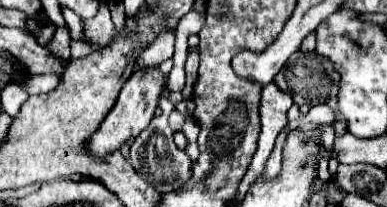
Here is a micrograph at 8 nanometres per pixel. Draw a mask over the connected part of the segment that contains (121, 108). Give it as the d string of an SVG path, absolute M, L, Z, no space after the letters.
M138 69L122 87L116 105L106 115L106 119L100 123L100 129L96 129L92 137L88 139L88 153L92 157L106 157L118 151L124 143L136 139L136 135L140 135L154 117L154 111L160 101L162 85L164 85L164 75L160 69Z

